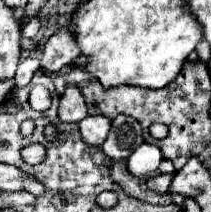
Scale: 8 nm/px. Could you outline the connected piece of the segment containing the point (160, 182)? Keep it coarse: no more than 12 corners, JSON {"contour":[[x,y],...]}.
{"contour":[[174,173],[147,180],[150,189],[165,194]]}

